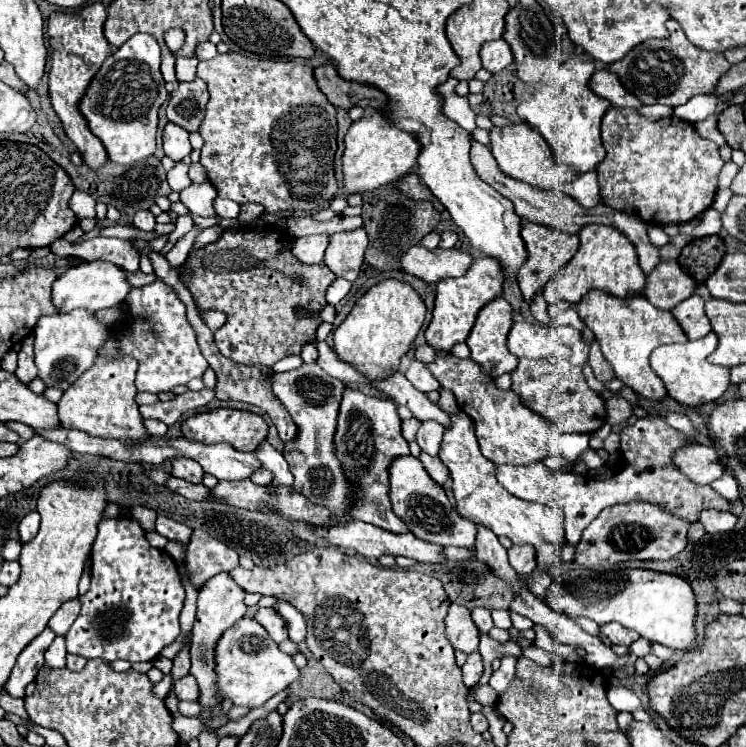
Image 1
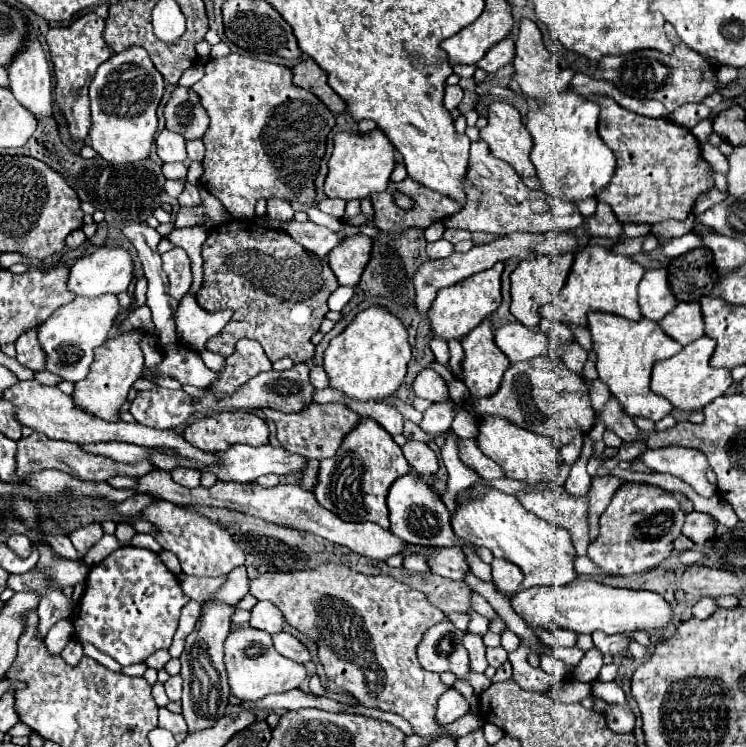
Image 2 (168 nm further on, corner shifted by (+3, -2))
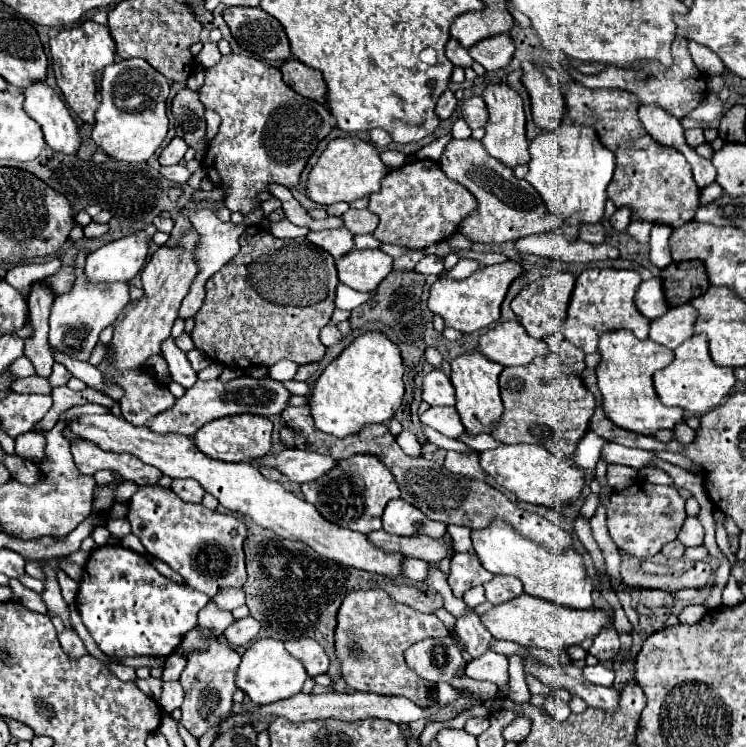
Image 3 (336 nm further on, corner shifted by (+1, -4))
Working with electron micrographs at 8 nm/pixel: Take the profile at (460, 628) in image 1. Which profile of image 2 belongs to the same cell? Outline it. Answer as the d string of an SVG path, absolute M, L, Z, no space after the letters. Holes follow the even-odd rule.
M449 619L433 625L425 635L417 649L419 663L427 671L443 673L453 671L457 679L467 681L477 694L484 692L492 681L484 674L469 671L469 653L461 643L465 631L459 631Z

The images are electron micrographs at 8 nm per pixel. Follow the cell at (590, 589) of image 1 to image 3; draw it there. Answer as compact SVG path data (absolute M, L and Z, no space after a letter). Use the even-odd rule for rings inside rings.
M525 593L507 603L495 605L479 619L481 619L483 627L493 635L493 639L513 641L513 643L519 643L525 647L543 647L553 653L559 653L571 645L579 645L585 637L595 637L603 627L609 625L609 617L603 611L561 609L555 603L541 601L541 599L525 595Z

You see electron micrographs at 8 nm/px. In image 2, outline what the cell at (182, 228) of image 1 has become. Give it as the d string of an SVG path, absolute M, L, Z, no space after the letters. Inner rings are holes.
M142 277L138 280L137 285L135 287L136 302L135 305L133 305L135 309L145 305L147 287L147 280L145 277Z

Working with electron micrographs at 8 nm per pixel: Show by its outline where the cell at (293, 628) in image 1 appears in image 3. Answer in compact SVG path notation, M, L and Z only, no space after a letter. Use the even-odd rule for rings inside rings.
M245 617L241 621L235 621L233 625L229 625L223 633L223 637L227 639L229 645L233 647L241 647L241 645L247 645L249 641L253 641L259 633L259 621L255 621L253 617Z

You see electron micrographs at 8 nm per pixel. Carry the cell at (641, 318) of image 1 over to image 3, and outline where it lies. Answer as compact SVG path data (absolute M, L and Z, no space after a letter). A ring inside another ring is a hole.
M623 329L603 333L599 339L599 353L603 359L597 367L597 379L603 393L603 409L617 427L637 435L655 435L661 429L673 431L675 425L685 419L683 409L665 407L653 389L653 373L671 363L673 351L653 343L651 339L639 341L635 335Z

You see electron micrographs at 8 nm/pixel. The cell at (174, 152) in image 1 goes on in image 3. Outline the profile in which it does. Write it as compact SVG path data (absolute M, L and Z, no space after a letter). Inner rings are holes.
M175 137L159 155L159 163L161 165L175 165L175 163L181 163L183 161L183 155L189 147L183 143L183 139Z

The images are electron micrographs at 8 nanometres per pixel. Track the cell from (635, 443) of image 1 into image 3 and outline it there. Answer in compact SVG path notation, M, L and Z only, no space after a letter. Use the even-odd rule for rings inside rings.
M448 451L444 461L444 467L451 473L459 473L473 479L483 479L485 471L479 465L479 457L475 453L462 454L455 451Z

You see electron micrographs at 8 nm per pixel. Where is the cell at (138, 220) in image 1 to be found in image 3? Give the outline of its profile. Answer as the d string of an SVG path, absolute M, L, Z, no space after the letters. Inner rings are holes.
M169 337L167 341L163 341L161 351L163 351L163 357L165 357L167 365L169 365L171 379L173 379L175 383L179 383L181 387L191 389L191 387L197 383L197 373L191 369L191 363L187 361L185 353L183 353L181 349L177 349L175 339Z

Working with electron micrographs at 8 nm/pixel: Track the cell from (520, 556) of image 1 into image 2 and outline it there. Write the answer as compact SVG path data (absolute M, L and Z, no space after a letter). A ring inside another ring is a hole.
M493 559L491 567L493 567L493 585L497 587L497 591L501 591L505 597L517 593L523 581L521 569L515 563L509 563L507 559Z

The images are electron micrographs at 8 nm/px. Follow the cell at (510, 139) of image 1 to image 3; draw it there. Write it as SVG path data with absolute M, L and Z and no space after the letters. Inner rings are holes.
M497 83L497 85L485 87L481 97L489 109L489 121L485 125L485 137L481 139L487 153L491 157L499 159L507 167L529 163L529 151L527 151L529 143L525 137L525 111L523 111L523 99L519 97L519 93L505 83Z

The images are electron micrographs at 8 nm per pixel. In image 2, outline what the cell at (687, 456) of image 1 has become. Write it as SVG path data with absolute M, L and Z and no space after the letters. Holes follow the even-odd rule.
M663 447L663 449L647 449L639 459L651 471L671 473L683 479L703 497L711 497L715 493L715 489L709 485L705 477L709 463L703 451L689 447Z

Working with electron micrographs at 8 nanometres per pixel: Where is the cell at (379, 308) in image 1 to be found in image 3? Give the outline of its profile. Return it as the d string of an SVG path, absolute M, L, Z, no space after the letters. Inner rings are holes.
M373 331L357 337L335 361L327 365L309 395L309 409L319 431L333 437L347 437L359 433L365 425L389 421L399 409L403 393L401 353L383 333Z

